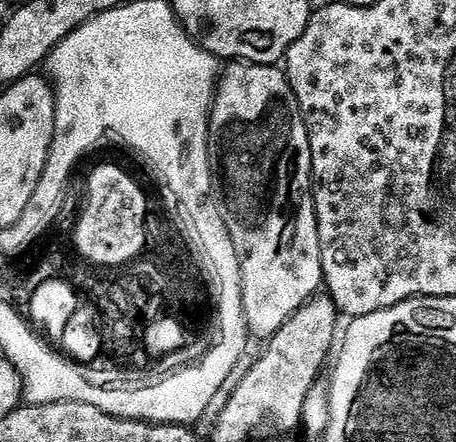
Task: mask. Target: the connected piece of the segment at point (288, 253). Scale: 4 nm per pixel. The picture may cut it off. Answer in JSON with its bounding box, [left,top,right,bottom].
[207,62,324,342]

